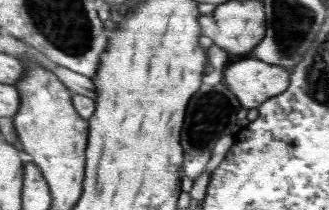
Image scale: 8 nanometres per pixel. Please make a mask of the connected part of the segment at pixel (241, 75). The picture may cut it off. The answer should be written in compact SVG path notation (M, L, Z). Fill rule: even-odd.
M242 59L226 67L224 79L232 93L235 93L241 107L249 110L286 90L290 71L258 59Z

